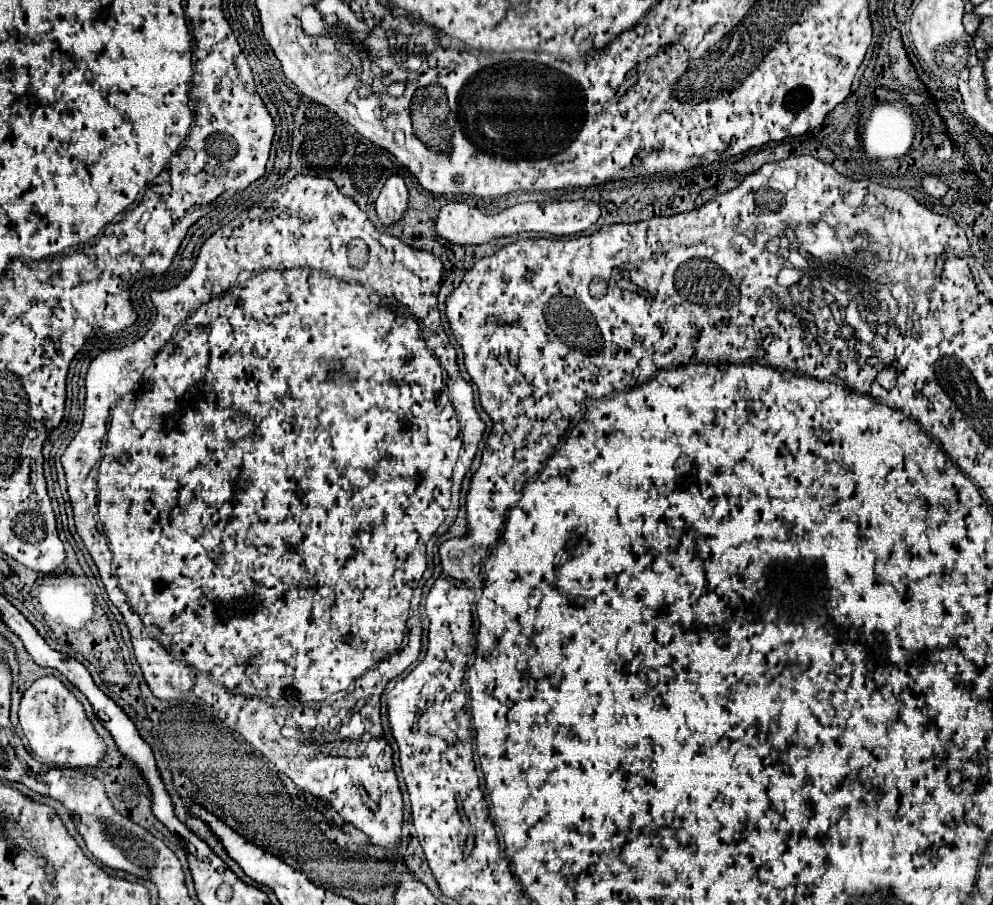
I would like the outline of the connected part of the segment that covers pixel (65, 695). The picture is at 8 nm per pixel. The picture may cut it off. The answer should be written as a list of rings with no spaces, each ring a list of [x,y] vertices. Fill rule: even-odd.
[[[42,676],[24,692],[18,716],[32,752],[44,762],[74,768],[98,766],[104,762],[106,742],[94,730],[82,702],[56,676]]]

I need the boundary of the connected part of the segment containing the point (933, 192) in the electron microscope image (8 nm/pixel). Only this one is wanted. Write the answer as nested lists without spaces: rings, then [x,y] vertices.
[[[926,176],[924,182],[922,182],[922,186],[924,186],[924,190],[926,190],[930,196],[934,196],[934,198],[942,198],[942,196],[948,192],[948,186],[946,186],[942,180],[938,180],[936,176]]]

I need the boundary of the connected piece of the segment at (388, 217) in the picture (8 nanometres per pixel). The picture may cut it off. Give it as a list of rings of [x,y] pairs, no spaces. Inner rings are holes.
[[[390,176],[376,200],[376,214],[382,226],[394,226],[408,208],[408,190],[400,176]]]

